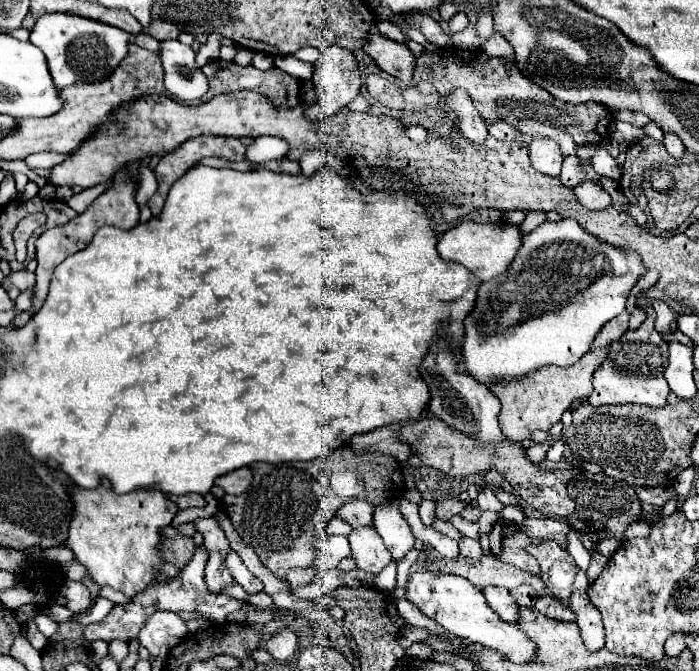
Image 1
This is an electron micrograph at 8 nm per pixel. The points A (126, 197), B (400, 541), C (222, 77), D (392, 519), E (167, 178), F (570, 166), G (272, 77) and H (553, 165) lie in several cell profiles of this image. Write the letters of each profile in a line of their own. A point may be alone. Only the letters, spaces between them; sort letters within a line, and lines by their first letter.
A
B D
C G
E
F
H

